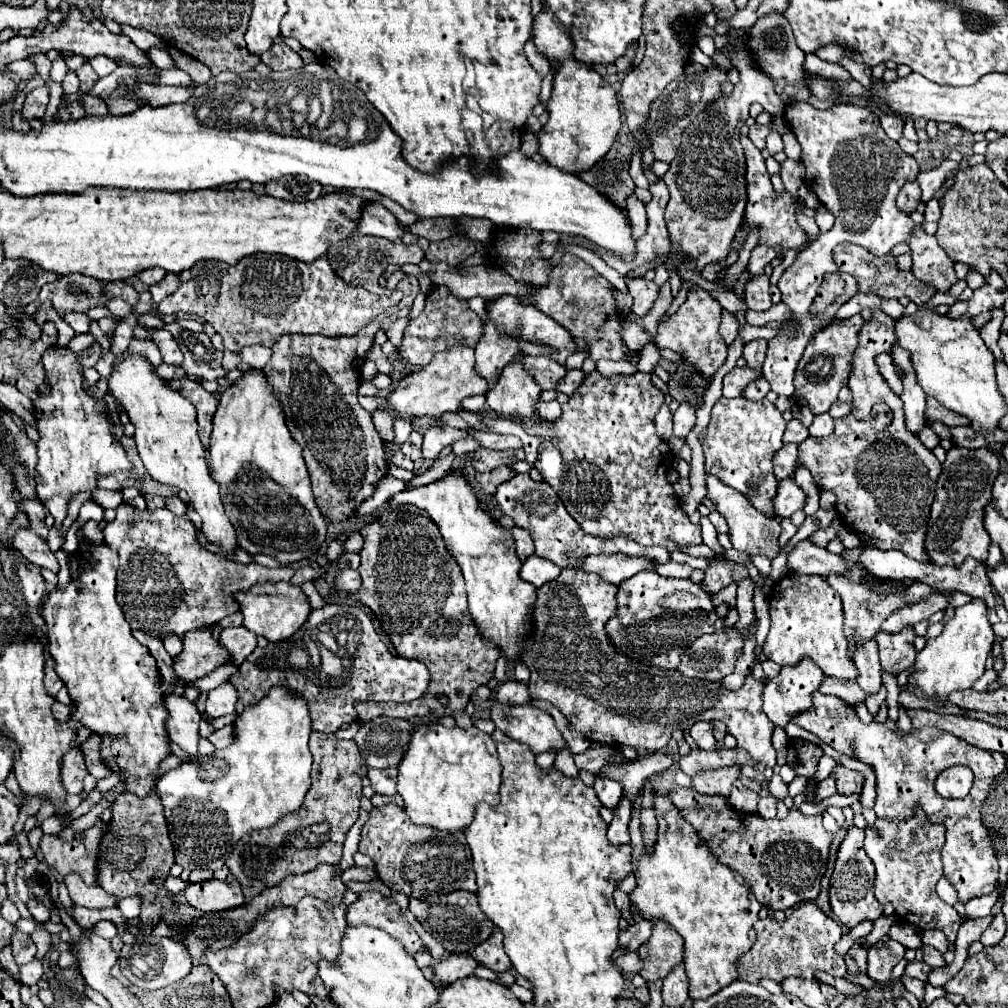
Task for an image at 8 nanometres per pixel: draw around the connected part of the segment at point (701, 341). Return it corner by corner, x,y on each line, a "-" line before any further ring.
693,286
687,292
687,300
679,306
679,310
659,324
655,344
659,348
671,348
679,352
687,360
687,364
691,364
691,368
695,368
705,380
709,380
727,358
727,344
723,344
723,338
719,336
719,324
721,304
707,290

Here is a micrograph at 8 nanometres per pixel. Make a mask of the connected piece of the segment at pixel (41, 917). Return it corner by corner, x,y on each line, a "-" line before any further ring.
31,898
29,902
27,902
27,908
29,908
29,912
31,912
31,916
35,918
35,920
39,920
39,922
47,922
49,920
49,910
47,910
47,906
43,906
41,902
37,902
35,898

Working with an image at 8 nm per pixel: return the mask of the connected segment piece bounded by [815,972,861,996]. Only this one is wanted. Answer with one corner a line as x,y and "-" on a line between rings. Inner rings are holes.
817,972
815,976
817,976
817,980
835,986
835,988
837,988
841,994
845,994
845,996
855,996
855,992
859,992
859,988
861,988
859,984
851,984
851,982
847,982
845,978
835,978
835,976
825,974
825,972

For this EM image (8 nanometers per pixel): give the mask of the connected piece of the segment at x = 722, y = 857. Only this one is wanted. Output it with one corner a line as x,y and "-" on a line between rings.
673,786
669,798
679,808
681,816
695,828
699,838
705,840
713,856
751,884
753,894
763,906
787,910
819,896
833,842
833,836
823,828
819,814
805,816
799,810
791,810
785,820
765,820
755,814
731,810
721,796
703,796
681,786

